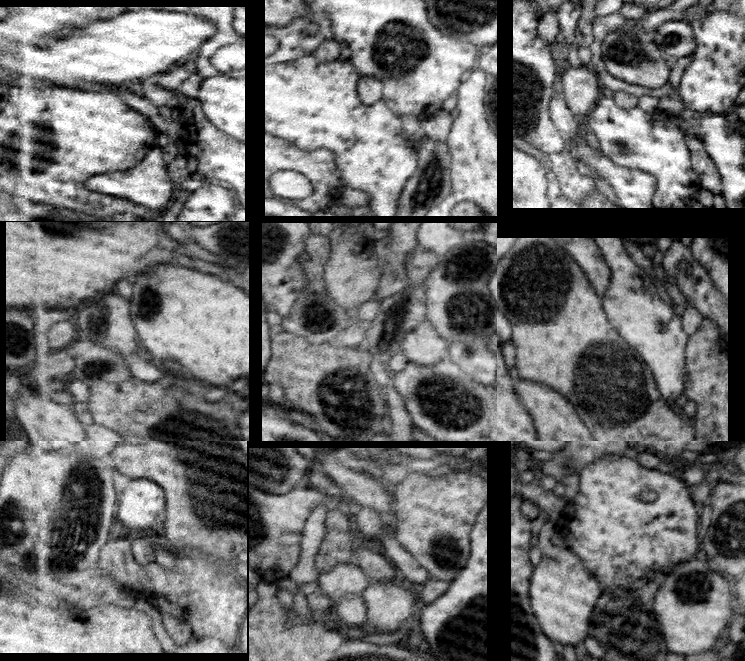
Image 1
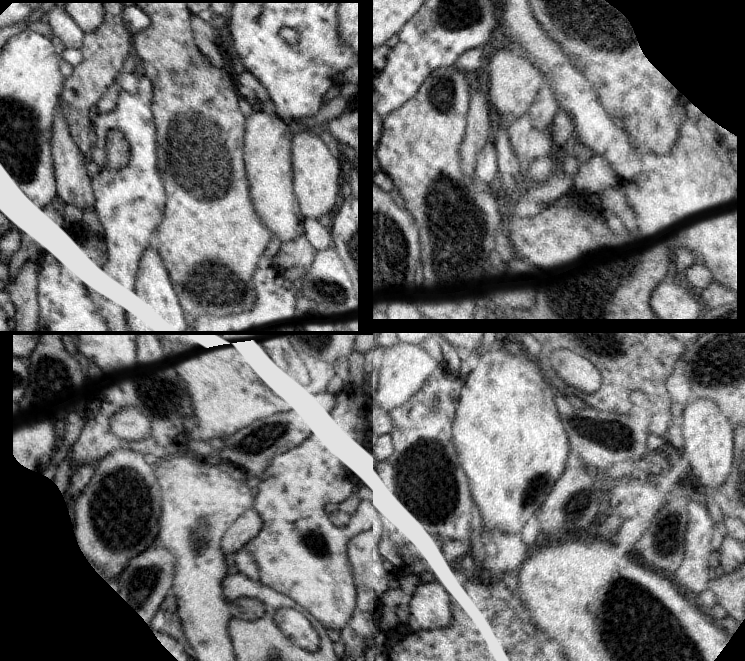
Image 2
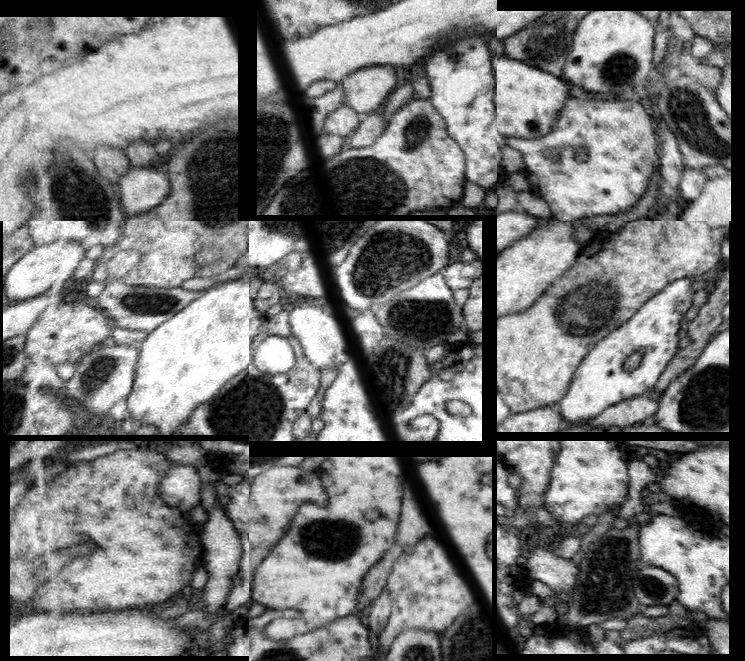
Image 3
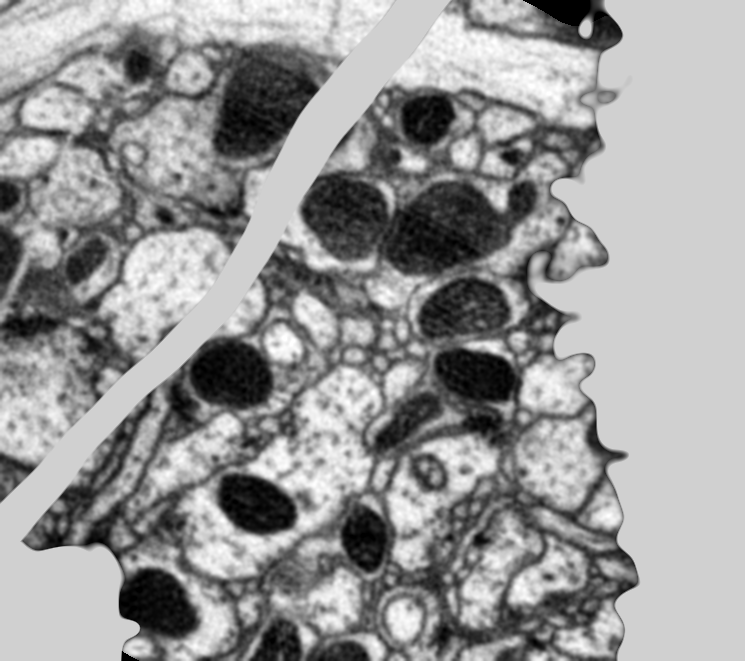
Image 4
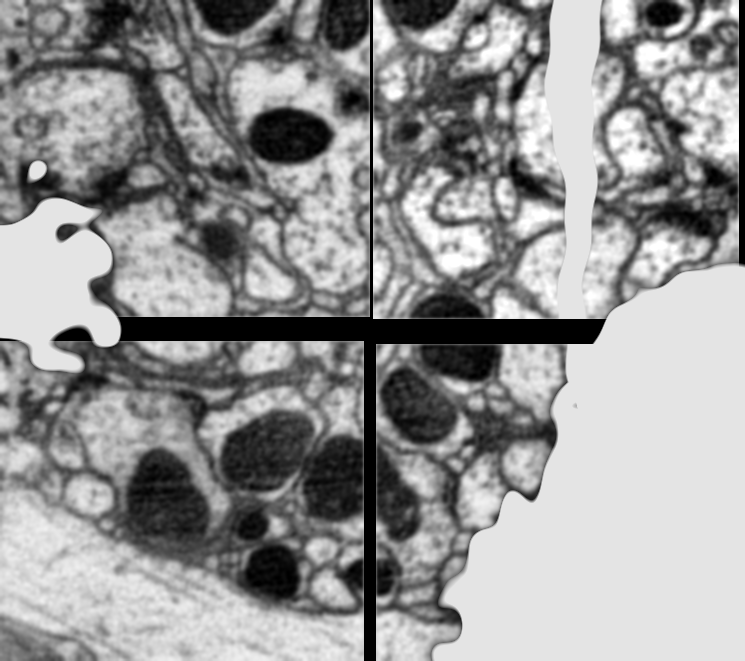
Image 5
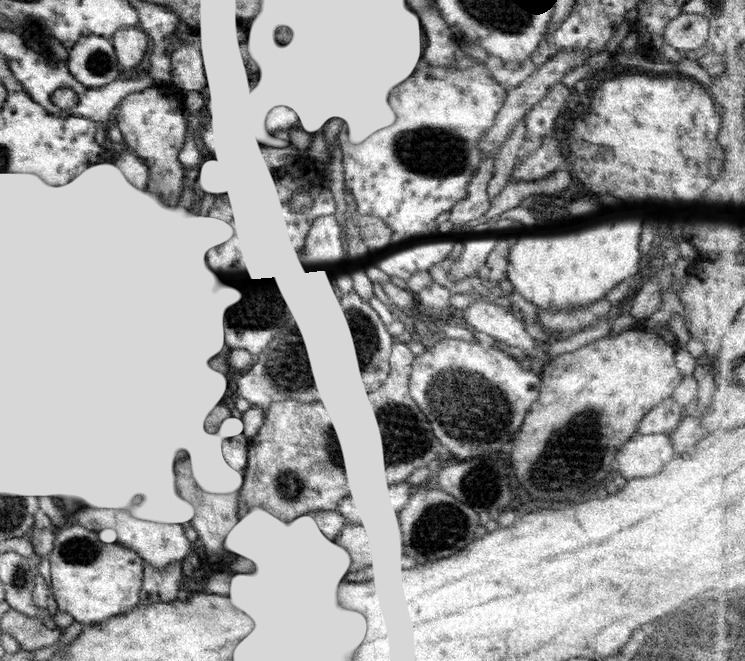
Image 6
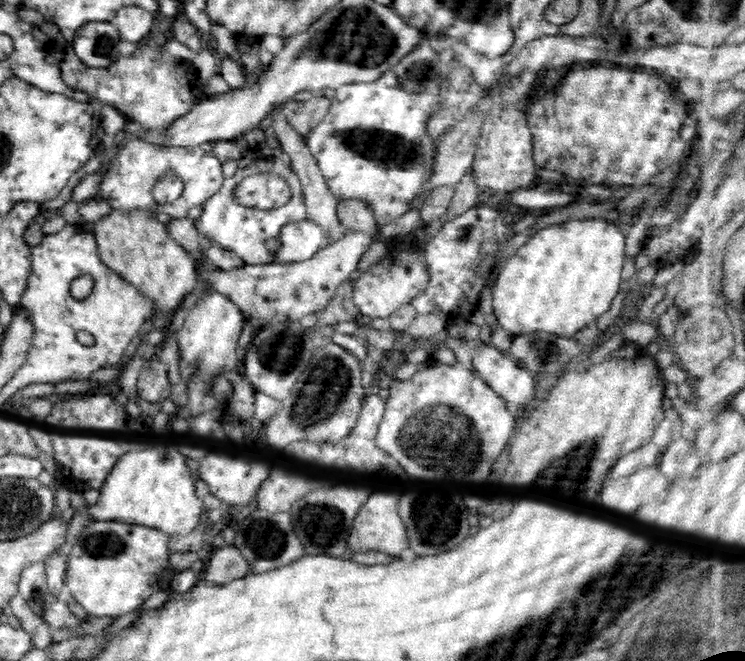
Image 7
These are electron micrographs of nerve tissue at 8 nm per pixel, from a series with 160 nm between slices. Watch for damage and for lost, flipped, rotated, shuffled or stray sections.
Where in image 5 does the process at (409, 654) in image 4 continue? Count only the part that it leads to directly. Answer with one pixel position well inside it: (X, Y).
(511, 30)

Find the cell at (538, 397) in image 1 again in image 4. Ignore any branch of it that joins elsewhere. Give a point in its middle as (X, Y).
(559, 384)

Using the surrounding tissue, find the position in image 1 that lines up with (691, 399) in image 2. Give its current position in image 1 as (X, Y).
(81, 439)

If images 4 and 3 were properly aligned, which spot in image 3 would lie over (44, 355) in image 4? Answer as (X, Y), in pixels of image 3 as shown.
(100, 494)

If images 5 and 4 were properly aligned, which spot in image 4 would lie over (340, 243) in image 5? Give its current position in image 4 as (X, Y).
(350, 415)

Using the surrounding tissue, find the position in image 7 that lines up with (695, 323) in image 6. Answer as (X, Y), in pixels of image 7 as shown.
(675, 369)

